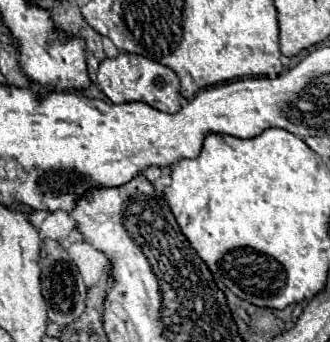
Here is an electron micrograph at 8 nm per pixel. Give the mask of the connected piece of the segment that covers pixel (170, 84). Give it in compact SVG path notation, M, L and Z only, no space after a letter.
M120 53L114 59L104 59L98 69L98 85L106 93L106 97L112 103L128 103L128 101L144 101L150 107L164 111L164 113L176 113L180 111L180 101L178 101L178 89L180 89L180 79L176 73L162 65L156 63L148 57L134 55L134 53Z

